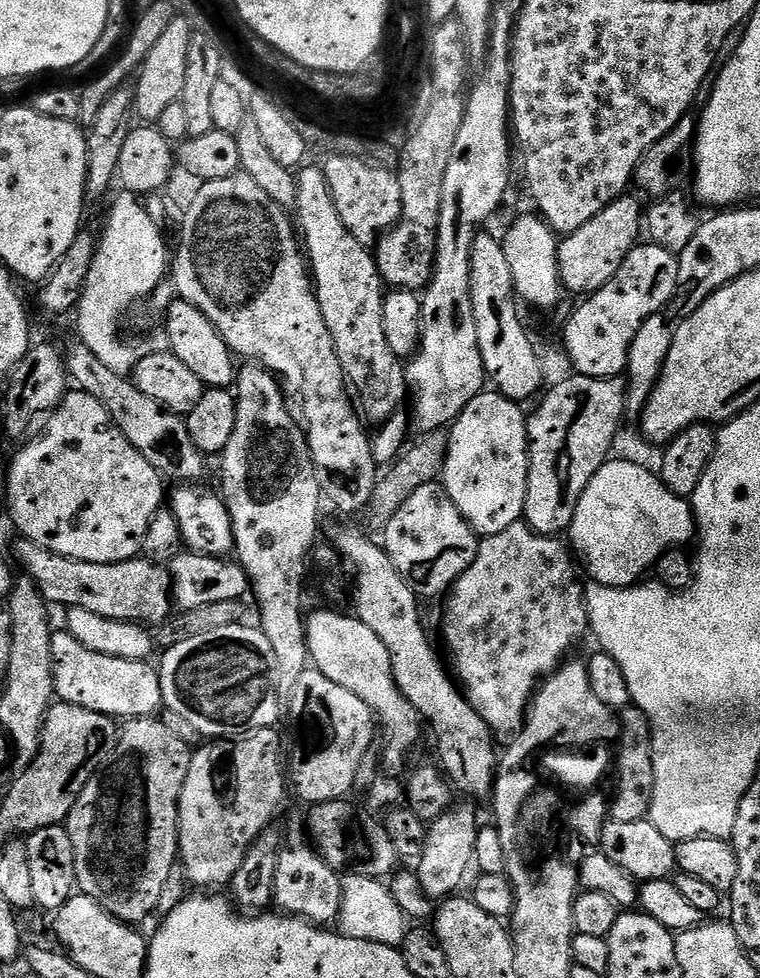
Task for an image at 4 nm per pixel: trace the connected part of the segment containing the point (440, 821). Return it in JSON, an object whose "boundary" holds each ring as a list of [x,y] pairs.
{"boundary":[[[468,804],[448,809],[431,821],[427,827],[427,838],[421,841],[420,860],[416,866],[416,873],[419,878],[419,886],[429,898],[429,901],[440,902],[452,895],[455,895],[468,872],[473,865],[475,855],[474,848],[477,842],[477,834],[480,829],[480,822],[475,810]]]}

